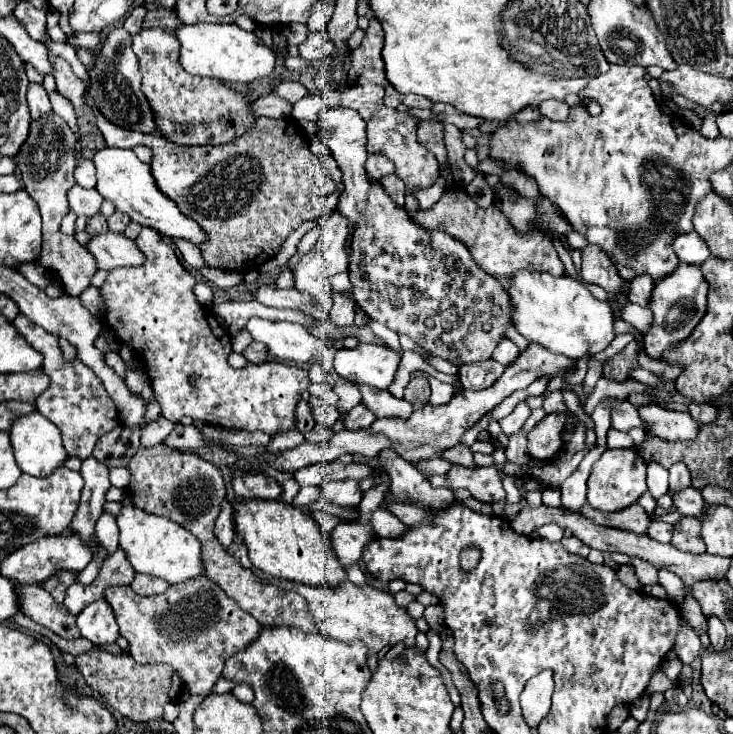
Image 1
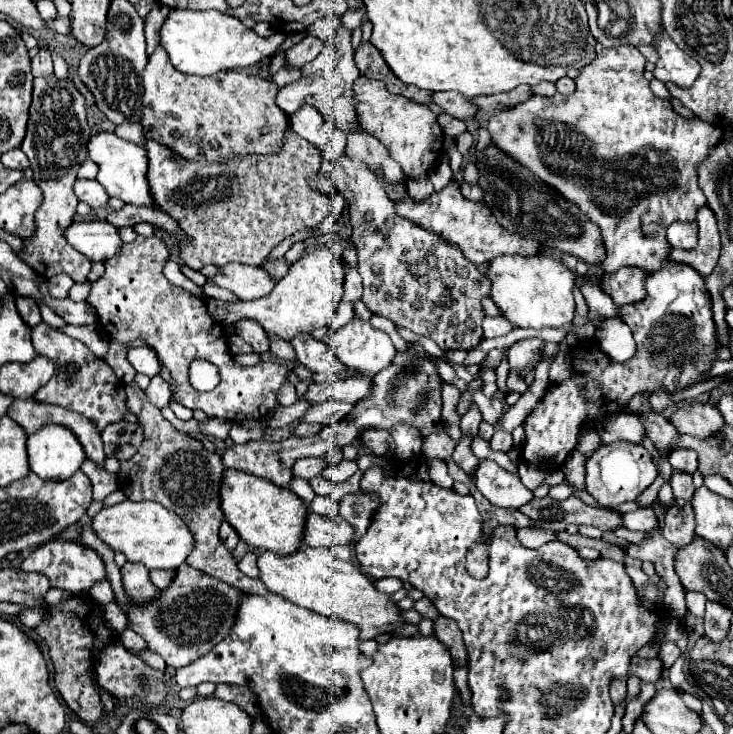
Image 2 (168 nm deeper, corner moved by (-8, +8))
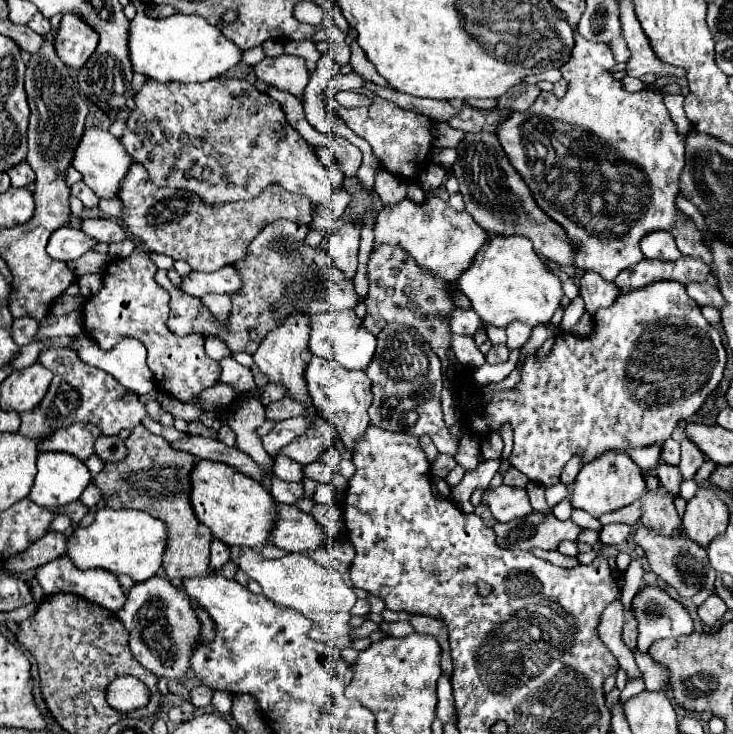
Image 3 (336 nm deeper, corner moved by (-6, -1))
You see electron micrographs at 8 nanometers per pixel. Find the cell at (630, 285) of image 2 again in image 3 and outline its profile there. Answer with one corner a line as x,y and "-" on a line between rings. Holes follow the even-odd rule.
593,272
583,274
579,284
579,296
583,296
589,314
595,314
599,308
613,306
613,298
617,298
617,294
621,294
621,290
617,290
617,284

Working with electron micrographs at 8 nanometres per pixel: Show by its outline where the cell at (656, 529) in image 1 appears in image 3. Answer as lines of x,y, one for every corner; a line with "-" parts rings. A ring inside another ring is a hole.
609,524
609,526
603,526
601,534
599,534
599,540
603,544
611,544
611,546
617,546
621,542
625,542
631,534
631,526
627,524

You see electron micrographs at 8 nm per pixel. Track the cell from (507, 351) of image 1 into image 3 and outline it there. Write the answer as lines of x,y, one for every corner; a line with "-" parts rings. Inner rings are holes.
455,310
455,314
451,316
451,330
453,334
461,334
461,336
475,336
479,330
485,330
485,324
481,322
481,318
477,318
475,310

